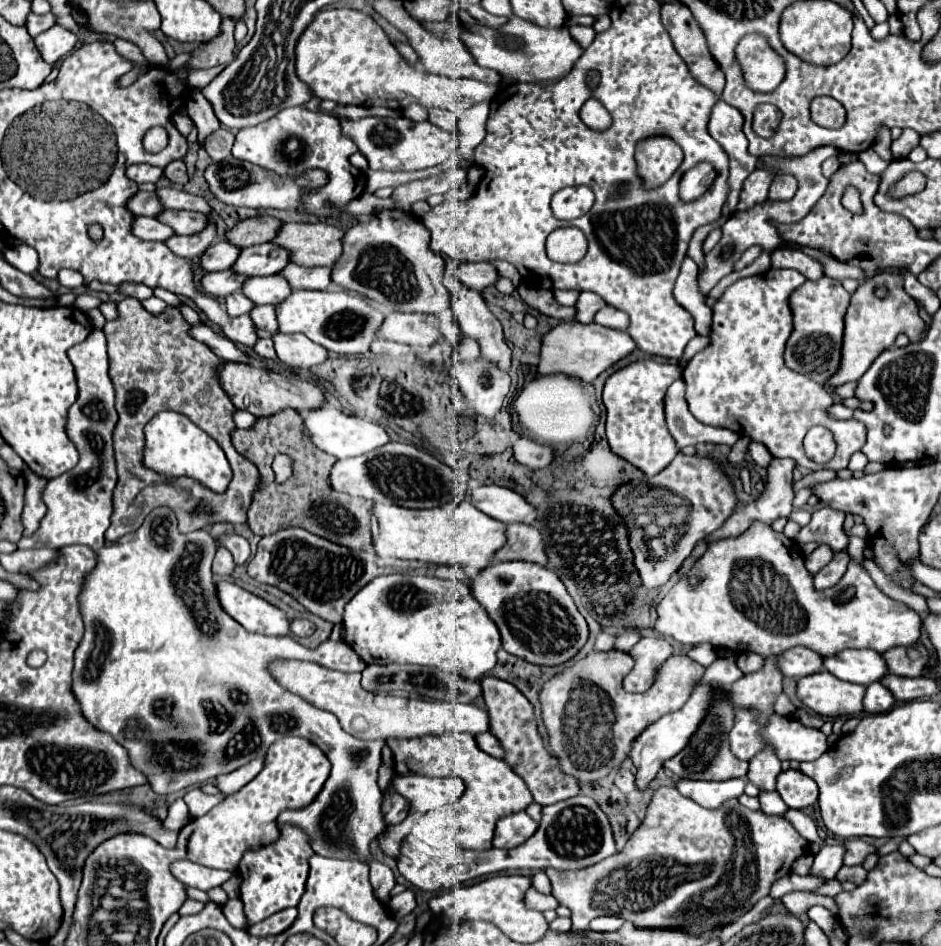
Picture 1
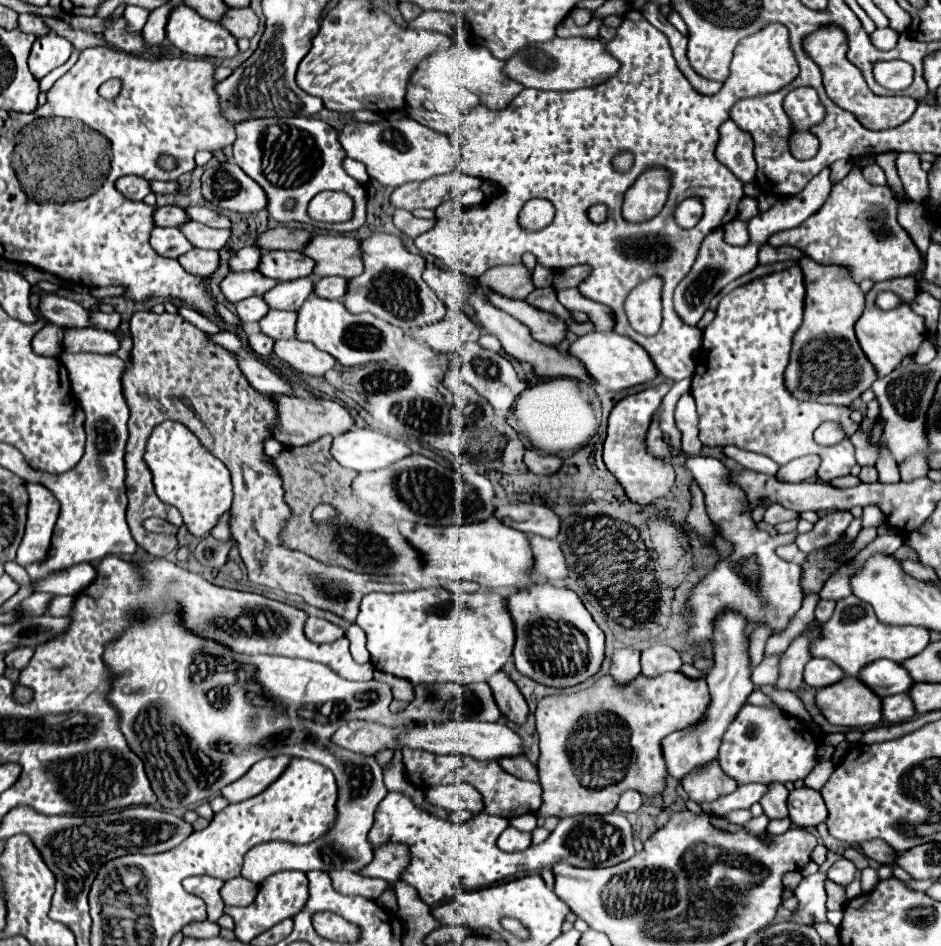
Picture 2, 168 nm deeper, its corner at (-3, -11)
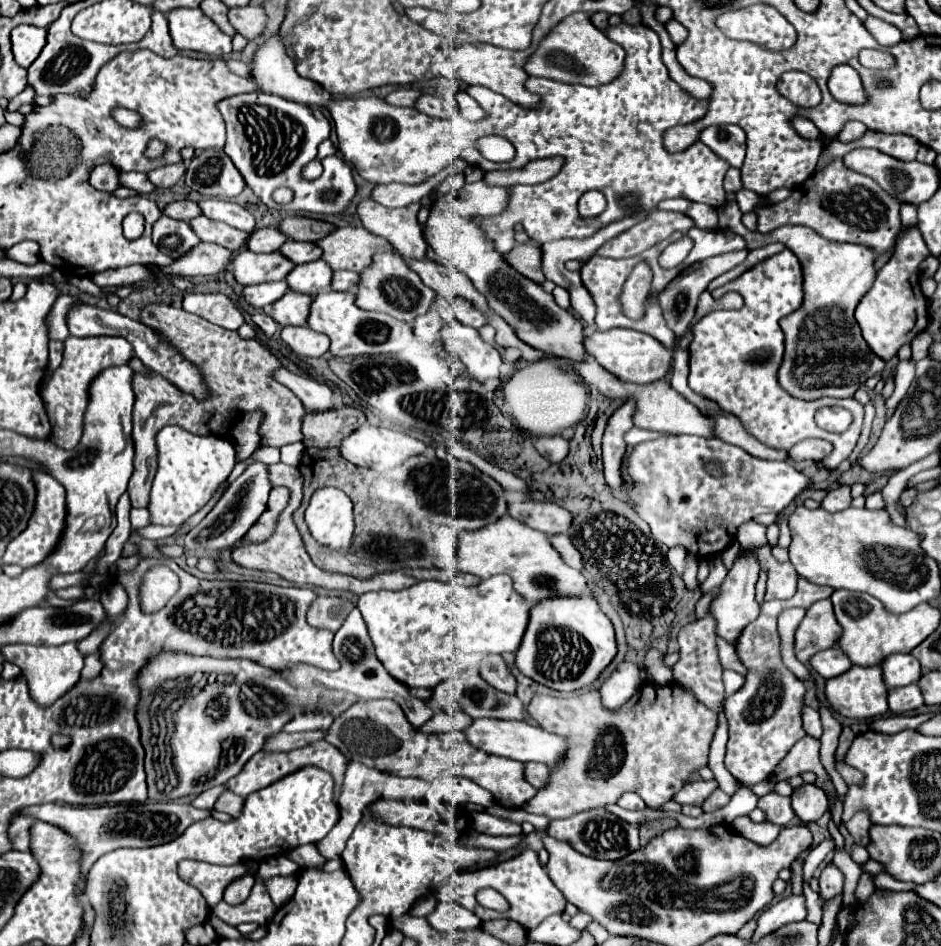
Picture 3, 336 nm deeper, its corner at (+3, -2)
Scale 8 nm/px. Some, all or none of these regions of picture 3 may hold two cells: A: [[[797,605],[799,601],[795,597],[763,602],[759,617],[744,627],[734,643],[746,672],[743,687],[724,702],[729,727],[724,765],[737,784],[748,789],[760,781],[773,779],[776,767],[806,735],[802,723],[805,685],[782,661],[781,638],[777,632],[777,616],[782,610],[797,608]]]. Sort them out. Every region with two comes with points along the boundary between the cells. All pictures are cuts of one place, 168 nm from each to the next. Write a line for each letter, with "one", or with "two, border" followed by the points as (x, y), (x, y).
A: one

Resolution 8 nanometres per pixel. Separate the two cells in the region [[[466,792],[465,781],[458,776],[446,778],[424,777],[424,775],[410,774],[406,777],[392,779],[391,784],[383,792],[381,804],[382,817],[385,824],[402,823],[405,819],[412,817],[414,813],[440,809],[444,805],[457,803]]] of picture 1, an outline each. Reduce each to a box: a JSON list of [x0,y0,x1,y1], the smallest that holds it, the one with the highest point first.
[[391,774,466,816],[381,784,412,824]]

